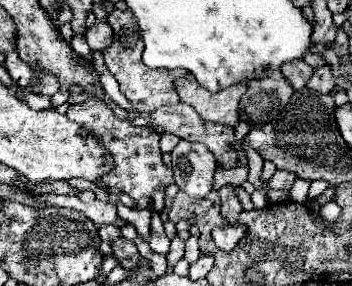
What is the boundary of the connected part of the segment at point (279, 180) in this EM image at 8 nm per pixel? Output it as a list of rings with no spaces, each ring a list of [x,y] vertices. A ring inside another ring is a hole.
[[[278,170],[272,180],[268,180],[268,188],[272,190],[290,190],[292,182],[296,180],[296,176],[292,172],[284,172],[284,170]]]

